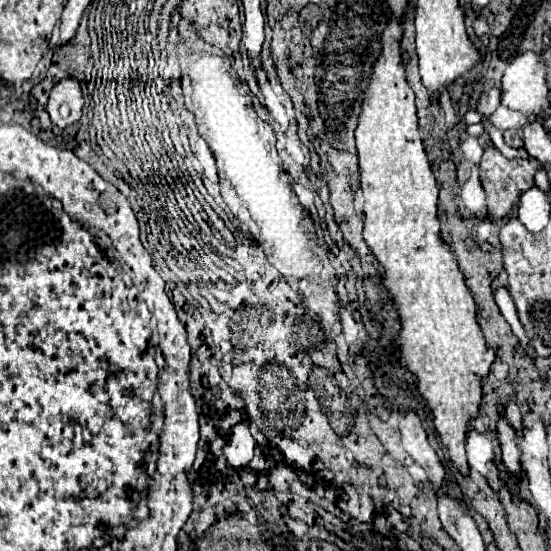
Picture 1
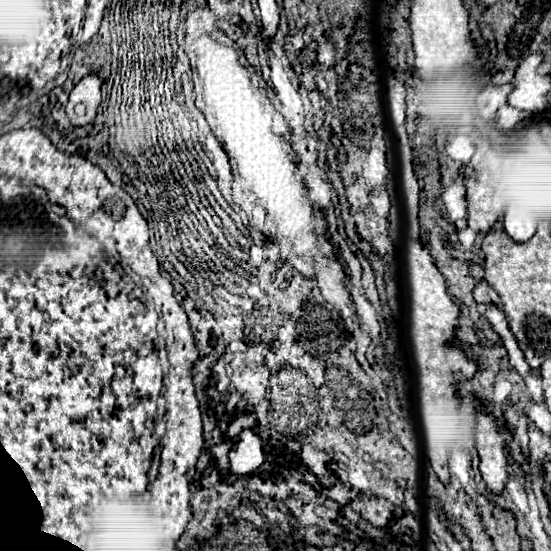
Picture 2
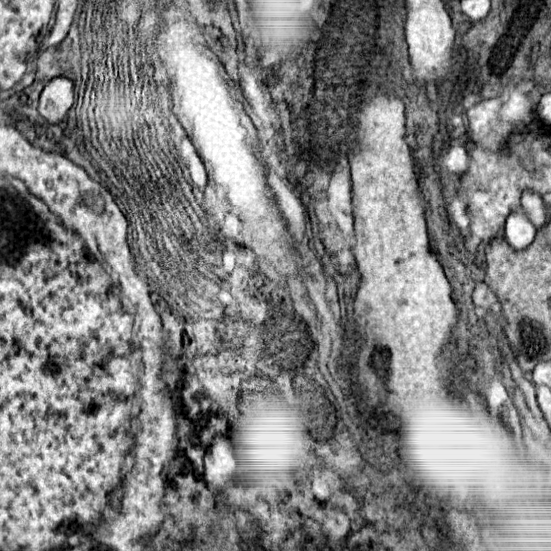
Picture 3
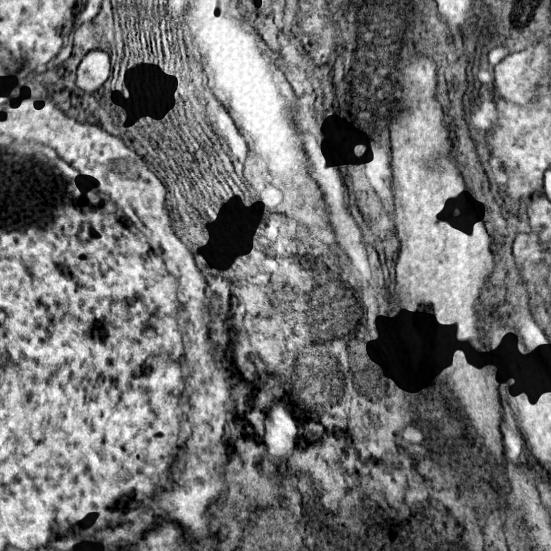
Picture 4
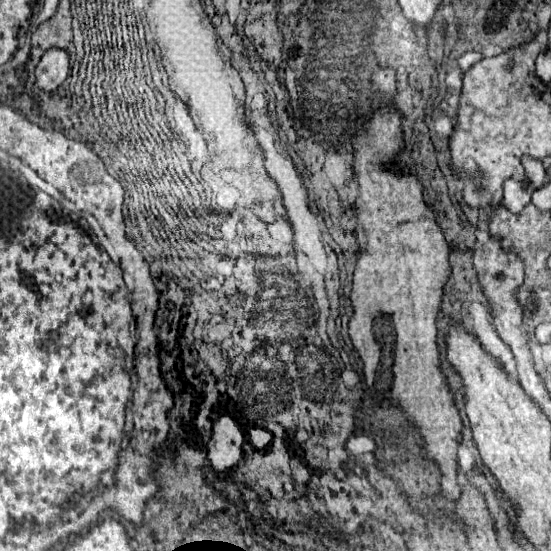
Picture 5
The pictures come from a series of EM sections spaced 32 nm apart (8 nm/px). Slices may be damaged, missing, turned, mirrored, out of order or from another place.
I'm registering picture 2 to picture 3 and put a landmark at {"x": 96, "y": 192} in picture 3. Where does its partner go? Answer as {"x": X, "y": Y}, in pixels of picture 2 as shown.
{"x": 115, "y": 196}

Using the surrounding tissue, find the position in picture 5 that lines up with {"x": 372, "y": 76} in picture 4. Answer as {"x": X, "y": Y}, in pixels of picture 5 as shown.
{"x": 326, "y": 80}

